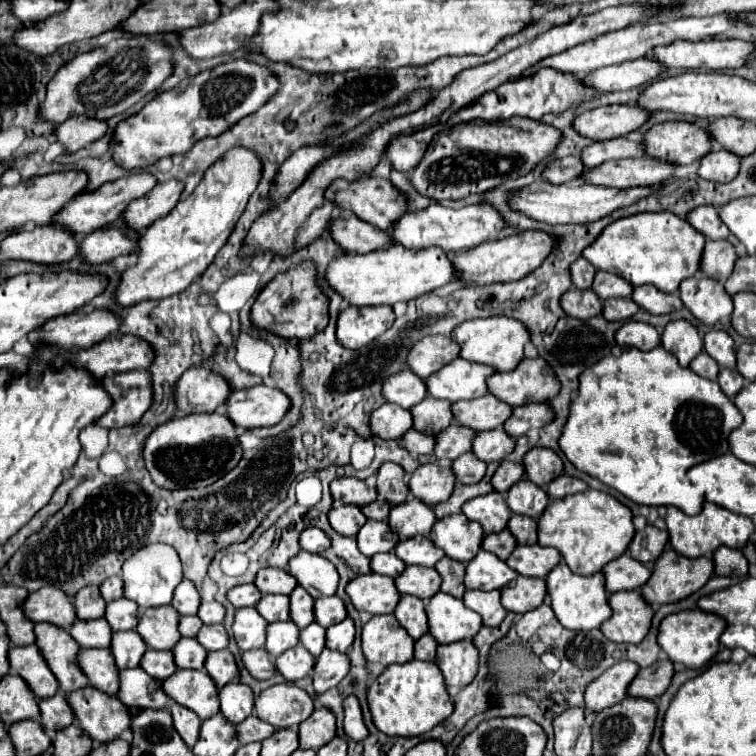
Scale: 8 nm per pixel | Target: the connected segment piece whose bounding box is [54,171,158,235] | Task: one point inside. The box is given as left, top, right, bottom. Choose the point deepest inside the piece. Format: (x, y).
(87, 212)

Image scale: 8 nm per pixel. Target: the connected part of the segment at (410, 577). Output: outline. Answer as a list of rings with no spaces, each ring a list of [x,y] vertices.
[[[410,565],[404,569],[404,573],[396,579],[396,587],[402,595],[416,595],[422,601],[432,599],[440,591],[442,577],[436,569]]]

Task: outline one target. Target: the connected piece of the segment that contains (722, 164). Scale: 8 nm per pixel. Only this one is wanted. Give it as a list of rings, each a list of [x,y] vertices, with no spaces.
[[[714,147],[700,165],[700,177],[708,181],[728,183],[732,181],[740,171],[740,157],[732,151],[726,151],[724,147]]]

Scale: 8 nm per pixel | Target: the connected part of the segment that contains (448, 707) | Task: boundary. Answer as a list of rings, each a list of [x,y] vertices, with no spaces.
[[[410,661],[404,665],[390,665],[368,687],[368,703],[374,725],[386,735],[414,737],[432,731],[438,723],[452,715],[454,705],[446,691],[442,671],[428,661]]]

